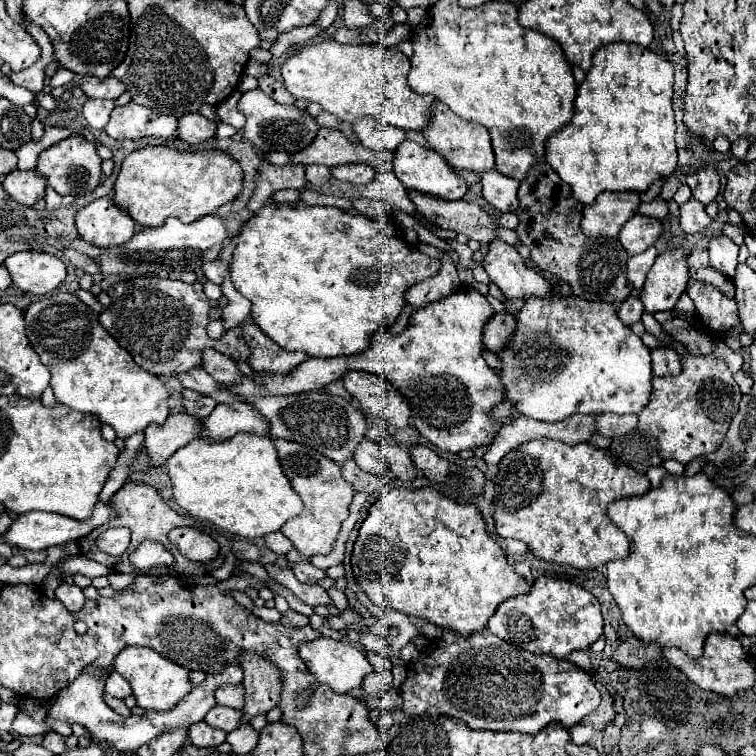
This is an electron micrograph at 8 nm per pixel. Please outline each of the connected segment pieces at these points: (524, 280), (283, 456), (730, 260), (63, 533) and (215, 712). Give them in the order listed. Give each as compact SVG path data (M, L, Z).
M492 240L488 246L488 254L482 260L484 270L490 280L502 290L506 298L524 298L526 294L548 296L552 294L552 286L534 270L530 270L514 246Z
M274 440L278 458L282 464L284 474L288 476L292 488L298 492L298 496L304 502L304 510L300 516L288 520L282 526L282 534L288 536L294 544L294 548L302 556L316 556L316 554L328 554L332 550L332 544L338 538L340 524L348 518L348 506L352 502L354 490L352 486L342 478L340 466L334 460L328 460L320 452L316 452L310 446L290 442L290 440Z
M724 234L714 236L710 240L708 246L710 252L710 266L718 272L722 272L724 276L732 278L736 274L736 266L738 266L738 246Z
M98 502L92 510L92 516L84 522L80 520L74 520L70 516L62 516L62 514L52 514L52 512L28 512L28 514L20 514L10 530L4 534L4 540L10 544L10 546L18 546L18 548L26 548L26 550L46 550L50 546L56 546L56 544L66 544L66 542L72 542L72 540L78 540L78 538L84 538L88 536L94 528L102 526L102 524L108 524L110 520L116 518L116 512L112 508L110 502Z
M216 704L216 706L206 714L204 722L206 722L206 724L212 724L212 726L216 726L216 728L222 728L222 730L226 730L226 732L232 732L234 728L240 726L242 716L244 716L242 710L234 710L234 708Z

